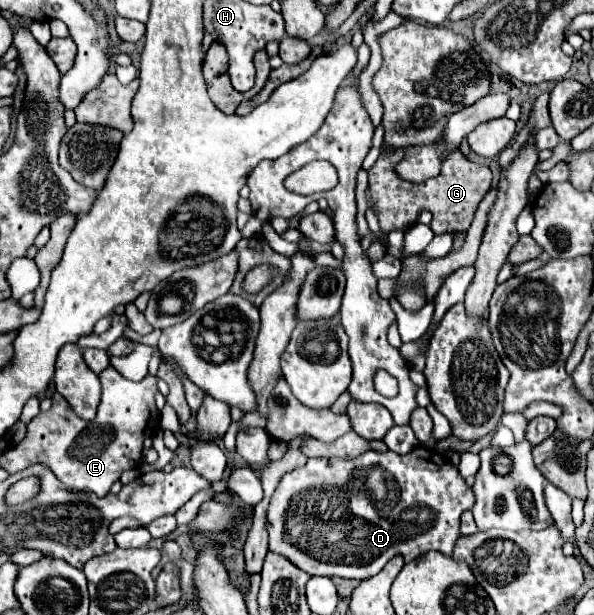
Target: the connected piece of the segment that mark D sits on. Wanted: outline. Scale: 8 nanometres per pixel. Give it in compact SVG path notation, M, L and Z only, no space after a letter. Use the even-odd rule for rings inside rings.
M422 446L408 454L364 452L354 460L340 458L310 458L306 466L288 472L272 496L268 510L270 550L290 558L298 568L312 576L340 576L366 580L378 574L388 560L402 556L410 562L430 550L446 556L452 554L454 542L460 536L460 514L474 506L474 494L464 484L458 468L448 456ZM376 472L382 472L378 478Z

